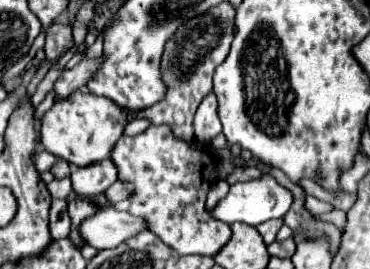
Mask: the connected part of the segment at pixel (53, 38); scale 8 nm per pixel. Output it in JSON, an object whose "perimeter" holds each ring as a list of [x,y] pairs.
{"perimeter":[[[50,24],[46,30],[46,44],[44,44],[44,52],[46,52],[46,60],[56,60],[60,54],[68,52],[72,48],[72,28],[64,26],[64,24]]]}

